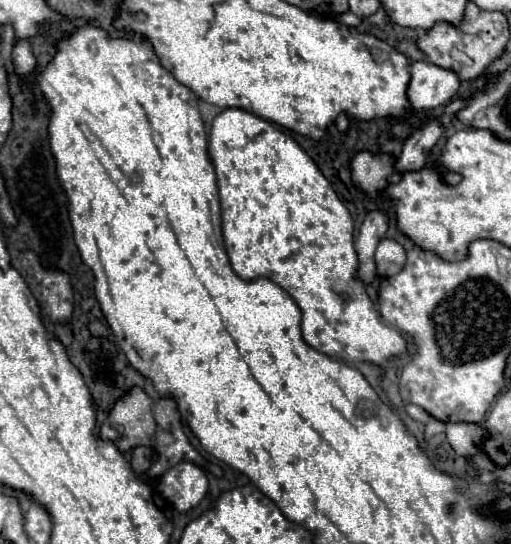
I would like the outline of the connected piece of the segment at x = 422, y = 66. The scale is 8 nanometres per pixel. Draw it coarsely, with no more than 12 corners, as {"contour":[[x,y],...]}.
{"contour":[[427,61],[411,65],[413,111],[445,105],[459,89],[453,71]]}

